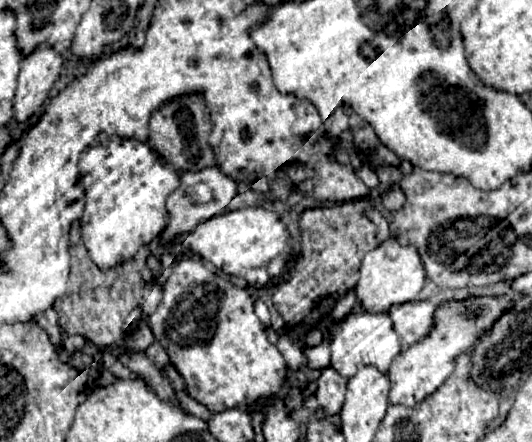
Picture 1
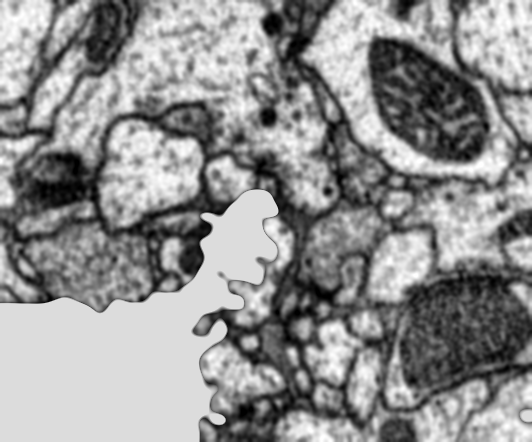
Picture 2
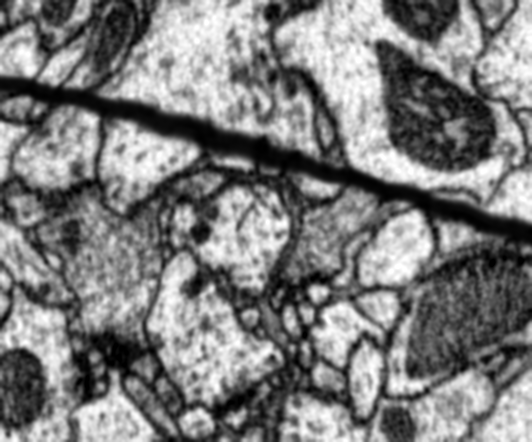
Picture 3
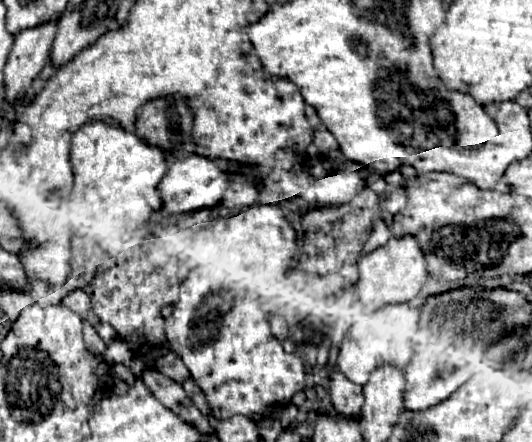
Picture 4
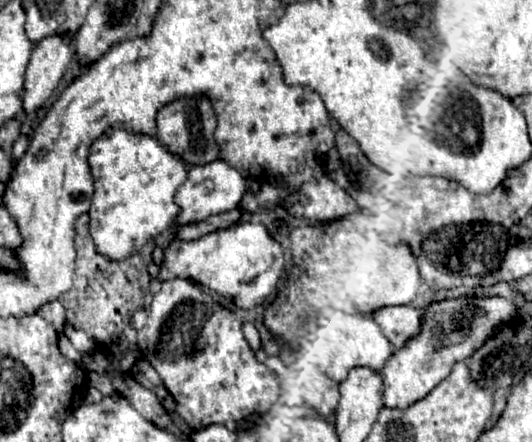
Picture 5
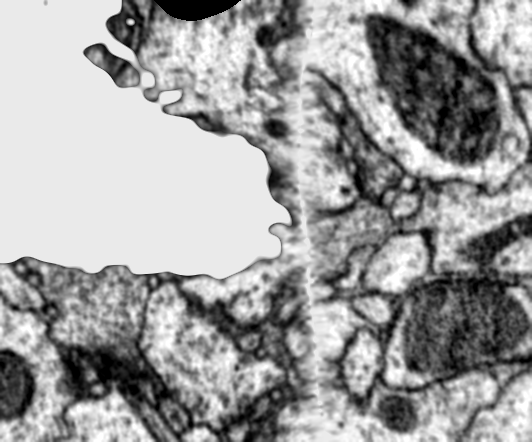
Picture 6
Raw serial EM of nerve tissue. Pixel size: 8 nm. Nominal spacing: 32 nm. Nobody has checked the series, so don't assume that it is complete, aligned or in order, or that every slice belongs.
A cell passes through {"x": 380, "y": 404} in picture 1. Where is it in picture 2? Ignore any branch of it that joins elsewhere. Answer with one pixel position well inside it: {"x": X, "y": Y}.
{"x": 366, "y": 381}

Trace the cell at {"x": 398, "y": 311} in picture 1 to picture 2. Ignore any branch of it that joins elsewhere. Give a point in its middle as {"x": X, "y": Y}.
{"x": 367, "y": 324}

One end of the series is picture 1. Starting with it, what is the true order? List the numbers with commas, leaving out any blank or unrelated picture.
1, 5, 4, 3, 6, 2

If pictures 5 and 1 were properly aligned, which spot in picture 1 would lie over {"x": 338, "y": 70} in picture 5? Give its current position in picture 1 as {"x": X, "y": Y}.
{"x": 331, "y": 75}

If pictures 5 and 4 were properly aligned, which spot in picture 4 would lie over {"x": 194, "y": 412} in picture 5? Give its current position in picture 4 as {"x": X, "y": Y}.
{"x": 221, "y": 404}

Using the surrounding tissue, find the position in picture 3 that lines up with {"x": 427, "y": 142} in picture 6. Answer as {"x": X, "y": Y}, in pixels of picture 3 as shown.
{"x": 415, "y": 157}

